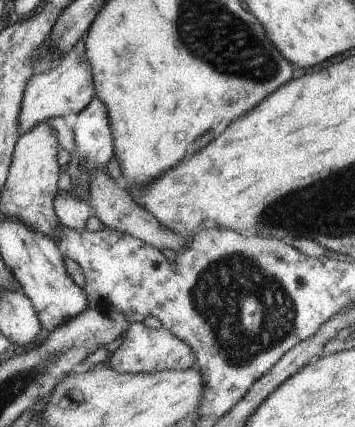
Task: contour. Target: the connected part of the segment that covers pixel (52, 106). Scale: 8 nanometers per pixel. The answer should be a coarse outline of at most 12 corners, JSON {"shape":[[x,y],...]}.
{"shape":[[68,52],[35,73],[18,132],[78,114],[95,88],[90,64]]}

